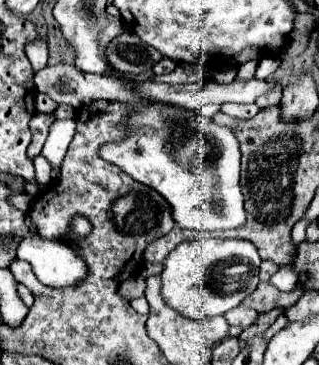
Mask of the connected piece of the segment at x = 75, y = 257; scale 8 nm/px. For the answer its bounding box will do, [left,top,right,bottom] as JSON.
[16,235,89,289]

